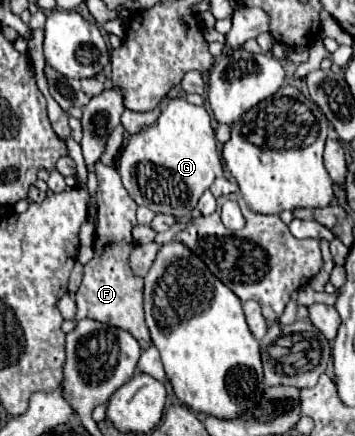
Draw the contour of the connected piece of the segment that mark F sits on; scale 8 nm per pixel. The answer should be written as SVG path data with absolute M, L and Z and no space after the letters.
M101 161L95 163L97 173L97 229L95 229L95 255L85 265L83 281L77 291L77 315L75 319L95 319L99 323L107 323L119 327L123 331L131 331L135 339L139 339L141 349L145 351L151 345L149 329L143 319L143 277L137 277L129 265L129 255L135 249L135 241L131 229L137 225L137 203L127 195L123 181L119 179L119 171L115 167L107 167Z

